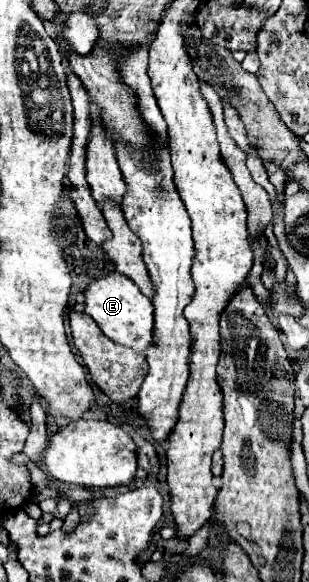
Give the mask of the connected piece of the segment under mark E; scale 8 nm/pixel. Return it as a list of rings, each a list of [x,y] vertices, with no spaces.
[[[112,270],[104,278],[98,278],[88,284],[84,290],[86,302],[84,312],[94,318],[94,322],[100,326],[100,330],[116,344],[134,348],[136,352],[146,352],[154,344],[152,330],[154,330],[154,308],[150,298],[144,298],[138,286],[124,274]]]

